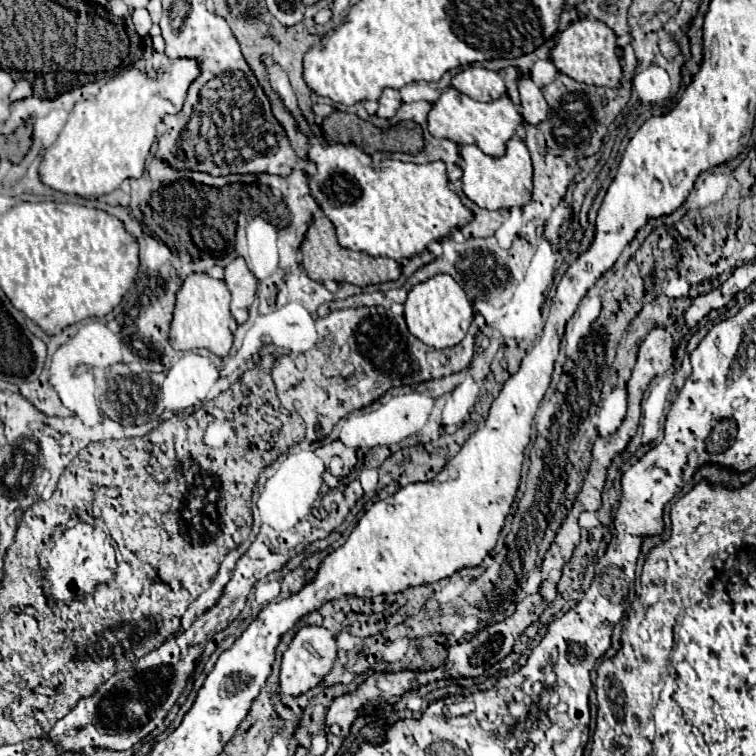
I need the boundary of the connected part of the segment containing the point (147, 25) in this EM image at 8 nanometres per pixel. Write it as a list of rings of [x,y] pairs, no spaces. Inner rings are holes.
[[[141,8],[134,10],[132,13],[132,22],[135,31],[138,32],[142,38],[148,38],[153,23],[147,9]]]

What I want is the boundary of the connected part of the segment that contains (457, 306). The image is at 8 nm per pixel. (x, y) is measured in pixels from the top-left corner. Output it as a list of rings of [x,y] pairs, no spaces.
[[[438,274],[422,284],[416,284],[408,292],[408,298],[404,304],[404,316],[406,316],[408,330],[418,340],[422,340],[432,348],[452,348],[464,340],[470,328],[470,322],[474,318],[474,308],[466,298],[466,292],[454,282],[452,276]]]

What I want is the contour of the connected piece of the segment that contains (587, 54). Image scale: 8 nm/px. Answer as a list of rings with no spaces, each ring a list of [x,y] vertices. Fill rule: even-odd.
[[[582,18],[572,22],[568,30],[556,36],[556,46],[552,48],[550,58],[562,74],[574,78],[576,82],[606,86],[606,88],[620,88],[622,66],[620,66],[618,52],[620,48],[616,44],[616,34],[612,28],[608,28],[600,20]]]

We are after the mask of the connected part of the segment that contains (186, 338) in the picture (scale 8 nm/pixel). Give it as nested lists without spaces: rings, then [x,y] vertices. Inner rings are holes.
[[[190,274],[176,294],[176,310],[170,328],[170,346],[174,350],[206,348],[218,358],[228,356],[232,348],[232,314],[230,314],[230,292],[224,280],[214,280],[208,274]]]

